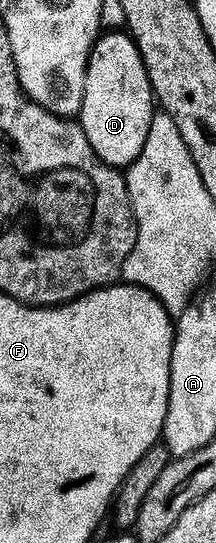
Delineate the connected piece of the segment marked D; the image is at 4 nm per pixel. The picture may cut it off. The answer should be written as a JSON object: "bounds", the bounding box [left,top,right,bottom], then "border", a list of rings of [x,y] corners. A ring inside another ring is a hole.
{"bounds":[79,30,155,169],"border":[[[106,30],[98,34],[87,61],[87,77],[83,85],[83,105],[79,122],[83,133],[87,133],[87,141],[91,141],[91,149],[108,167],[124,169],[143,153],[143,141],[147,141],[147,129],[151,129],[151,121],[155,114],[155,96],[153,86],[147,77],[147,69],[143,57],[139,53],[133,36],[124,30]]]}

